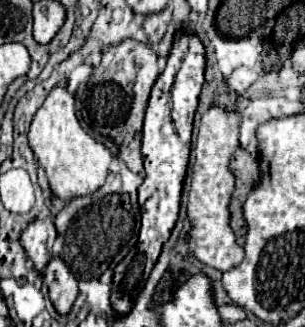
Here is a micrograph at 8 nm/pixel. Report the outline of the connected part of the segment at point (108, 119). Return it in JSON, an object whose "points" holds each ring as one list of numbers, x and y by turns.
{"points":[[129,39,119,43,117,47,109,47,103,53,101,63,95,67,91,79,87,81,87,89,81,101,85,103,85,109,89,113,91,127,97,133,115,141,115,145,119,147,119,157,135,173,143,171,141,127,149,103,149,93,157,77,159,77,157,55,147,45]]}

